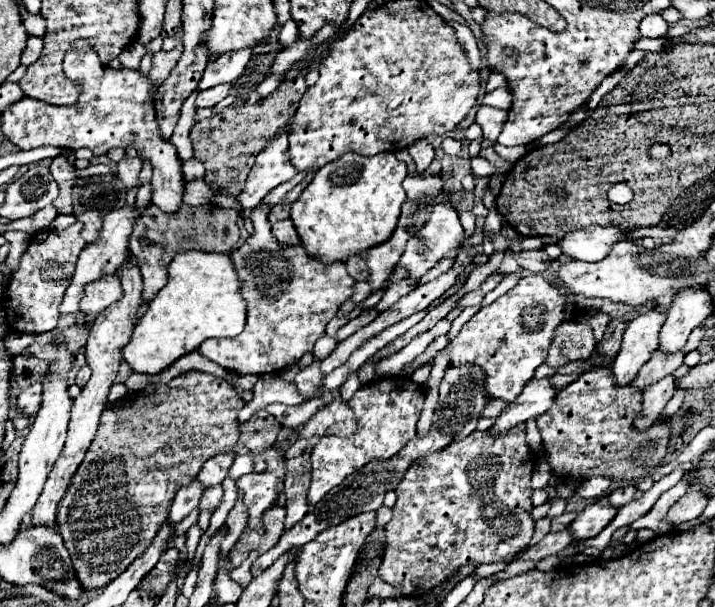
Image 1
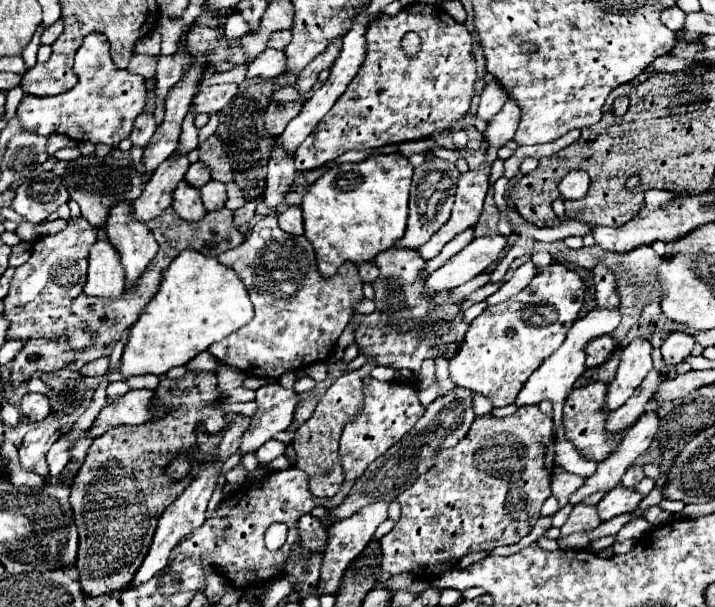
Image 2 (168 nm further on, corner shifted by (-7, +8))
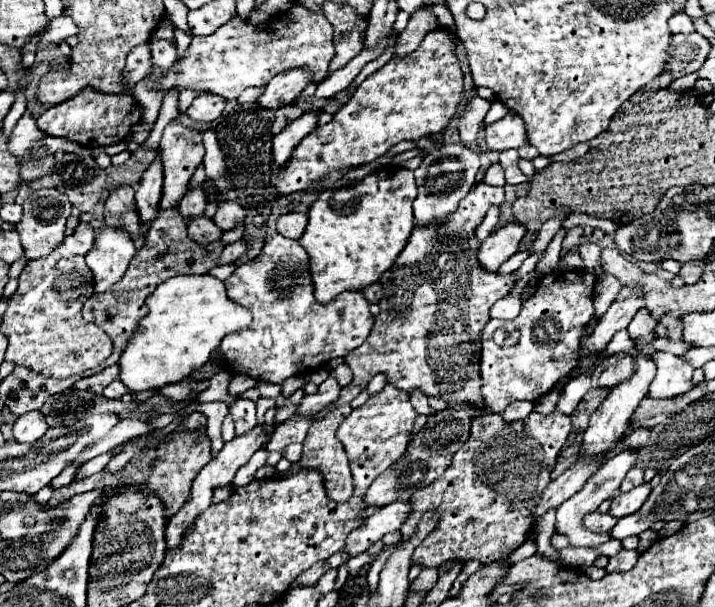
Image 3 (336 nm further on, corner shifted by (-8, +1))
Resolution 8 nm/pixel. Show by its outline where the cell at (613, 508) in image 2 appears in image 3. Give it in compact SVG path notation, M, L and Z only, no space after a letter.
M647 482L637 486L637 488L633 488L633 490L629 490L629 492L619 492L619 494L613 496L609 512L615 518L623 518L623 516L633 514L643 506L643 502L647 500L649 492L651 492L651 484L647 484Z

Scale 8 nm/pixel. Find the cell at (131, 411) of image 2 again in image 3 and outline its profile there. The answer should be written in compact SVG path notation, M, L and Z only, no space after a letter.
M67 466L53 482L51 482L51 488L53 490L57 490L57 488L61 488L61 486L67 486L67 484L71 484L73 482L73 478L75 478L75 472L77 472L77 468L79 466Z

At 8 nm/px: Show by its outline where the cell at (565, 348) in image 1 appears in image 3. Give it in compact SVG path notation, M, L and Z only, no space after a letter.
M627 356L627 358L621 358L617 364L613 366L607 366L607 370L601 372L599 376L599 386L601 388L615 388L619 386L621 382L629 380L635 372L635 358L633 356Z

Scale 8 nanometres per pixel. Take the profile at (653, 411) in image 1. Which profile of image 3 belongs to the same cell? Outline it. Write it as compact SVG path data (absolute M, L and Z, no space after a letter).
M623 450L623 452L619 452L617 456L609 458L609 460L585 482L585 486L583 486L575 496L571 496L567 502L563 502L563 504L557 508L555 532L557 532L557 534L565 534L565 536L569 538L571 546L597 546L597 544L601 544L601 542L607 542L607 538L609 538L607 534L593 534L591 530L585 530L585 526L583 526L581 522L583 522L585 514L595 512L603 500L611 498L611 496L619 490L621 480L625 478L627 470L635 464L635 460L637 460L637 452L635 452L635 450Z

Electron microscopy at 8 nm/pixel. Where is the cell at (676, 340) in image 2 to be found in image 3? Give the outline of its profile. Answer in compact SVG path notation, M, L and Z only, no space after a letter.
M655 352L653 360L657 364L657 376L649 386L649 398L677 398L693 388L693 368L689 362L669 352Z

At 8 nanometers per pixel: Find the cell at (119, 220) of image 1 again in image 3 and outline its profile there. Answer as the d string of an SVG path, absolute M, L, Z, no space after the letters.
M169 122L167 128L163 130L163 138L159 142L159 152L163 158L163 198L161 198L161 210L167 208L177 208L179 200L185 196L187 186L189 186L189 178L193 176L193 172L197 170L197 166L203 162L205 156L205 148L203 148L203 136L197 128L185 128L177 122Z

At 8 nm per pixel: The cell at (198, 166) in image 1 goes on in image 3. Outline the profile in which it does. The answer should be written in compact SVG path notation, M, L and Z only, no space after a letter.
M199 186L199 188L187 192L185 198L179 202L177 210L185 220L193 220L193 218L203 216L203 212L205 212L205 192L203 192L203 188Z

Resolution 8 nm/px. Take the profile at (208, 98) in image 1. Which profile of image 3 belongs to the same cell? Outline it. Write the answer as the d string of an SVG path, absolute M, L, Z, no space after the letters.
M199 94L193 100L193 104L189 106L187 116L195 122L207 122L209 124L223 114L225 106L227 106L225 98L217 98L215 94Z

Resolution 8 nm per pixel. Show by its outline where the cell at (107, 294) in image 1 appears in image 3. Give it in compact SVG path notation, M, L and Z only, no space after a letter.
M103 222L95 244L85 258L87 266L93 270L95 276L95 292L105 292L115 282L119 282L135 252L137 248L131 240L131 234Z

